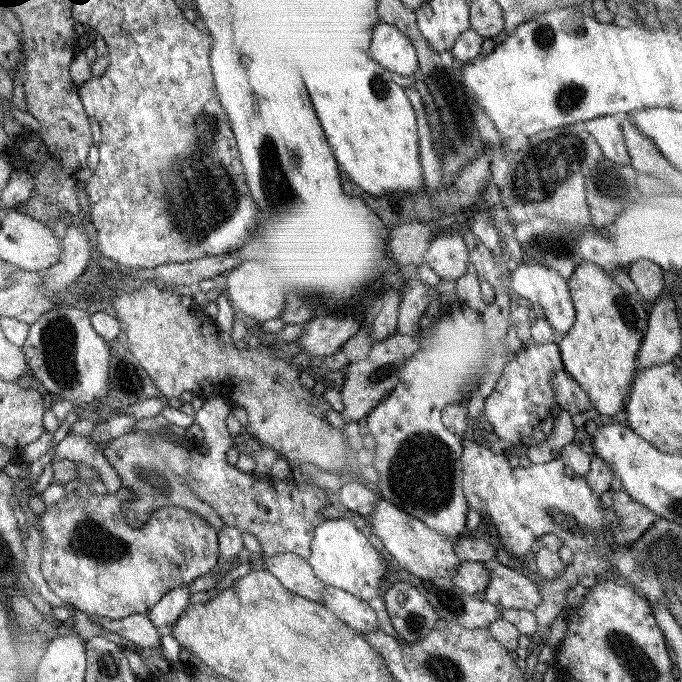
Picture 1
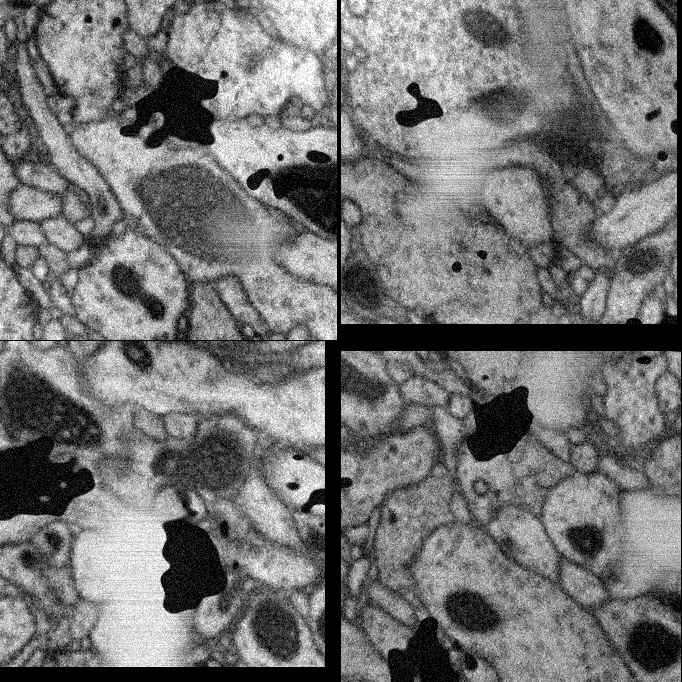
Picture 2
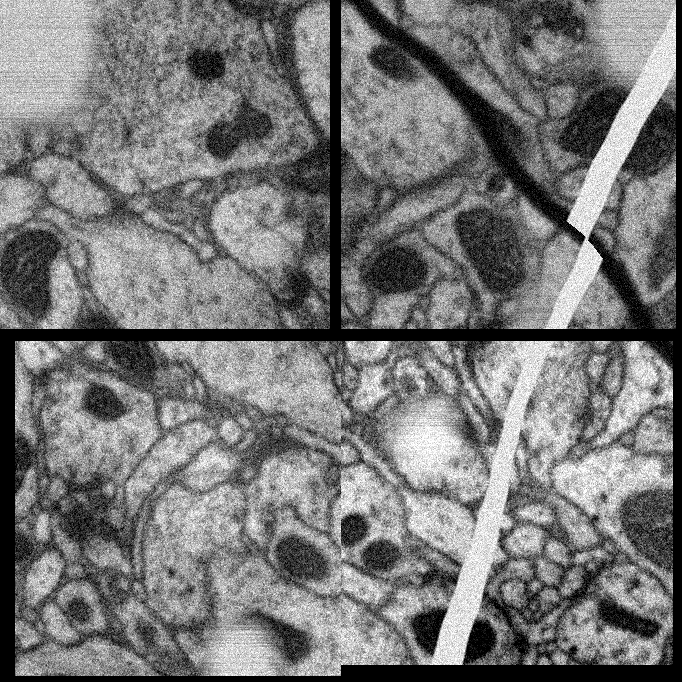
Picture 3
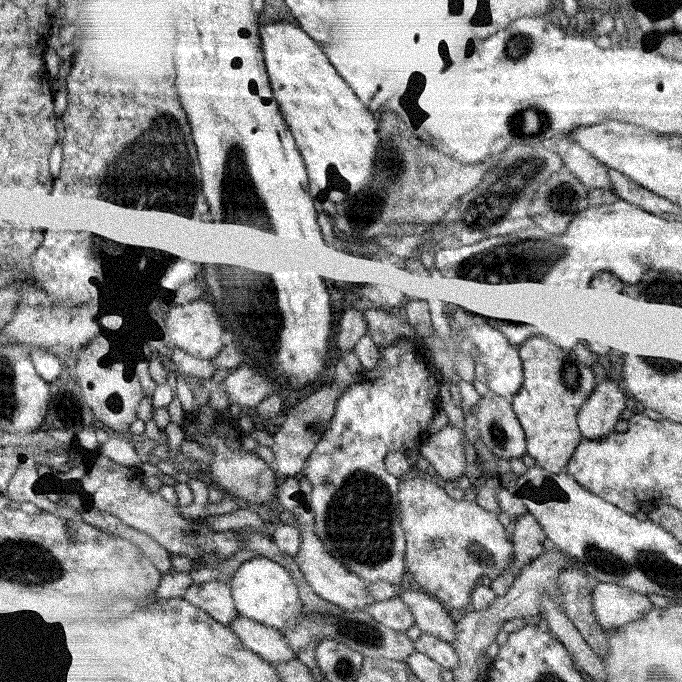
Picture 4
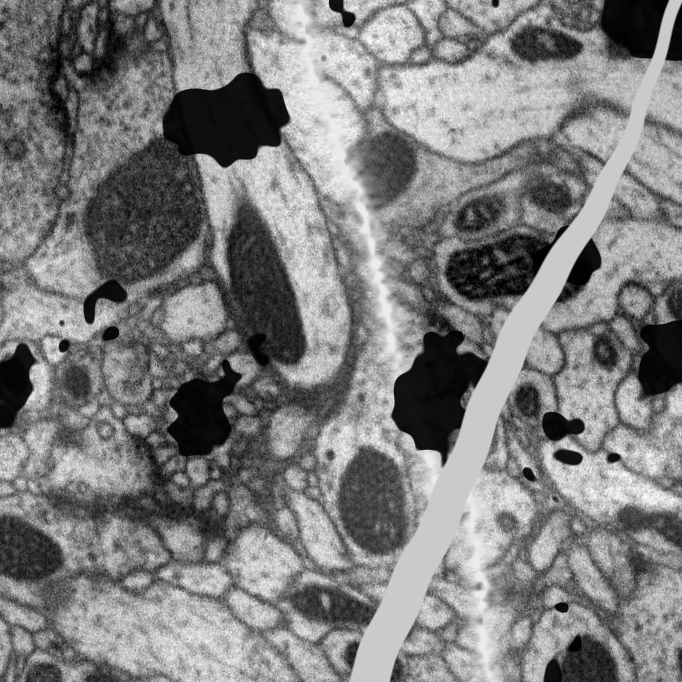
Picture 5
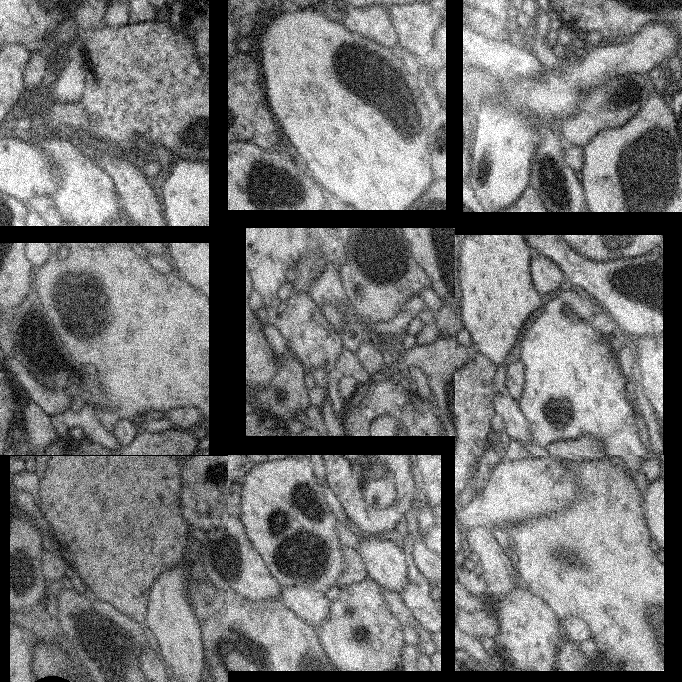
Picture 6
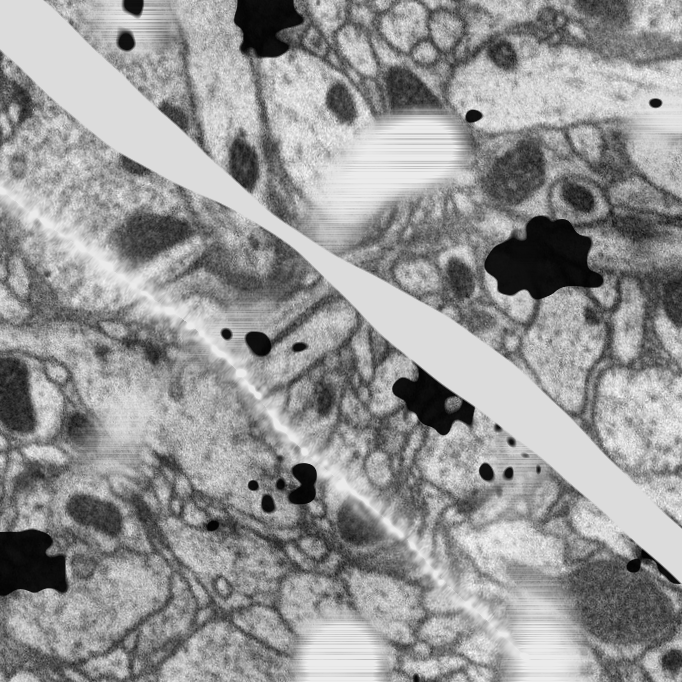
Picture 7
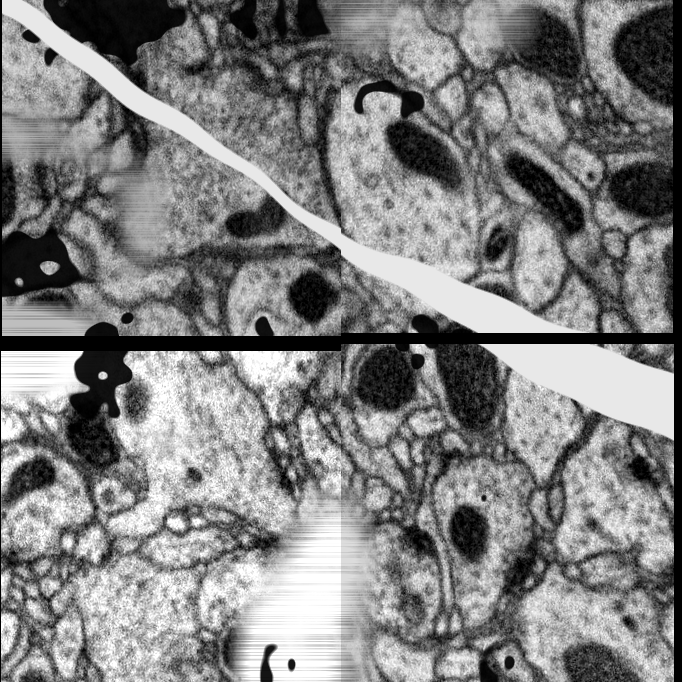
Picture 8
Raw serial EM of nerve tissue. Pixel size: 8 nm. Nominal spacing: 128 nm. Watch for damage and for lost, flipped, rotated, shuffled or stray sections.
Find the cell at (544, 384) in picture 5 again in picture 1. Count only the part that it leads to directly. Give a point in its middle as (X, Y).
(569, 396)

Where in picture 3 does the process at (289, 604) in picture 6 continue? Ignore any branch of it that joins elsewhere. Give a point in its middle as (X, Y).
(372, 592)

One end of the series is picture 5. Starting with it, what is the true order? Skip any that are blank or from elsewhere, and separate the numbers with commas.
5, 4, 1, 7, 2, 3, 8, 6

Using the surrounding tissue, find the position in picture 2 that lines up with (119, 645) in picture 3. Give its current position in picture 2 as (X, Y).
(351, 624)

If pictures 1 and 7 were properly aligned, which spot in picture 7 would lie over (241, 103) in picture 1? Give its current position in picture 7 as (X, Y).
(201, 105)

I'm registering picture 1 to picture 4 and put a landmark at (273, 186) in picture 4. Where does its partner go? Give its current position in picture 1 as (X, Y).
(312, 180)

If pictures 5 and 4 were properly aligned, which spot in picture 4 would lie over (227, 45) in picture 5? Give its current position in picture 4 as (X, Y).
(232, 26)

